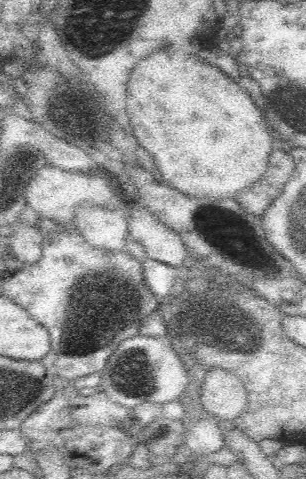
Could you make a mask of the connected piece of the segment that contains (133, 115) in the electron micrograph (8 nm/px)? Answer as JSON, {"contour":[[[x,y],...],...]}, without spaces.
{"contour":[[[168,46],[138,60],[127,82],[125,108],[130,114],[130,130],[134,130],[138,145],[154,158],[156,170],[160,171],[162,178],[184,194],[202,199],[208,199],[206,196],[228,198],[242,188],[248,188],[266,170],[272,140],[275,139],[268,134],[262,120],[262,108],[240,83],[191,50],[180,52],[176,46]]]}

